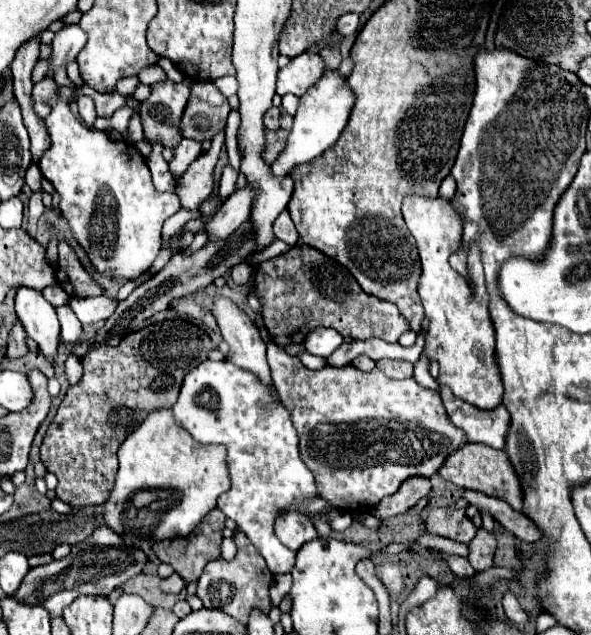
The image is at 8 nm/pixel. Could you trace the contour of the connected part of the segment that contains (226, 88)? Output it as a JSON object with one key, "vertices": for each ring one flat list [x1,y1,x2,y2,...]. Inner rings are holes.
{"vertices":[[225,77,225,79,219,79,215,85,219,87,219,91,221,91,225,97,235,95,235,93,237,93,237,87,239,87,239,83,237,83,237,79,235,79,235,77]]}

